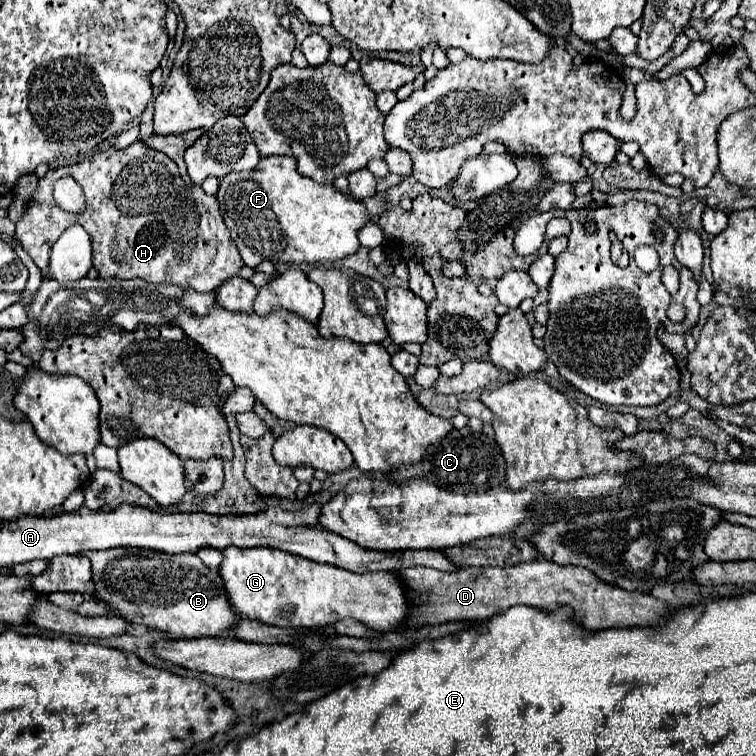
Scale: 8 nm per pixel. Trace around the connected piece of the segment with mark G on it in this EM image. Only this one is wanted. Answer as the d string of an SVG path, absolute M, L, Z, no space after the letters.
M223 549L223 561L219 565L219 575L225 581L225 591L229 593L229 601L235 613L241 619L251 619L277 627L303 627L303 629L325 629L345 617L353 617L355 621L375 629L389 631L403 625L403 619L409 615L409 605L405 599L405 587L401 581L387 571L365 571L353 573L347 569L339 569L335 565L315 563L281 549Z

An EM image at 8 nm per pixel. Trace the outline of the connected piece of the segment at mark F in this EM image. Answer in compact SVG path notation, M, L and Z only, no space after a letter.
M269 155L259 165L245 173L229 173L221 179L217 201L221 215L231 231L241 259L247 267L257 267L261 261L283 261L283 263L331 263L349 257L361 249L357 239L359 229L369 221L367 207L353 199L349 193L337 191L333 185L321 185L305 175L297 173L297 159L285 155Z

